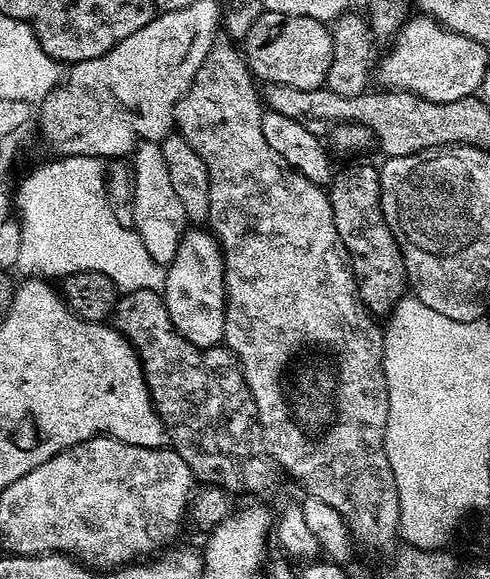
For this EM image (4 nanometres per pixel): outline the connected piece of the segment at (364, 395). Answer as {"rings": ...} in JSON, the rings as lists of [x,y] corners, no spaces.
{"rings":[[[216,43],[208,53],[203,66],[197,71],[192,85],[176,105],[174,128],[205,159],[209,171],[209,229],[214,233],[223,249],[225,263],[225,291],[227,307],[225,309],[225,327],[223,341],[226,348],[239,360],[239,370],[243,372],[245,383],[253,395],[255,413],[259,417],[259,426],[263,428],[263,440],[282,472],[303,484],[303,493],[329,503],[333,511],[343,516],[343,522],[351,532],[352,538],[371,549],[387,549],[397,541],[399,531],[399,500],[397,499],[397,479],[393,467],[389,467],[389,455],[385,451],[385,427],[389,415],[389,395],[383,370],[383,334],[384,330],[376,318],[367,310],[359,297],[359,288],[351,270],[351,260],[341,235],[333,223],[333,207],[326,188],[312,183],[301,174],[286,168],[278,160],[275,152],[265,143],[261,131],[261,119],[265,112],[261,104],[261,93],[257,88],[256,78],[247,67],[244,54],[234,49],[234,44]]]}

